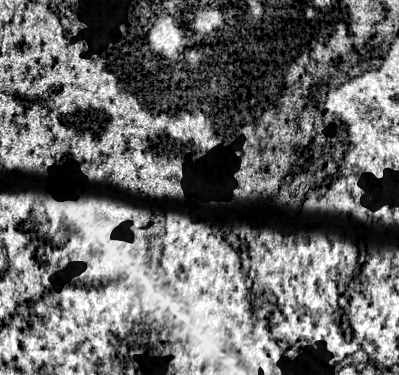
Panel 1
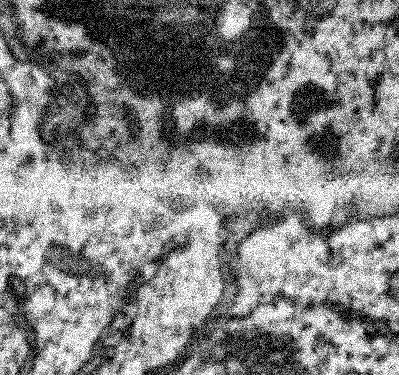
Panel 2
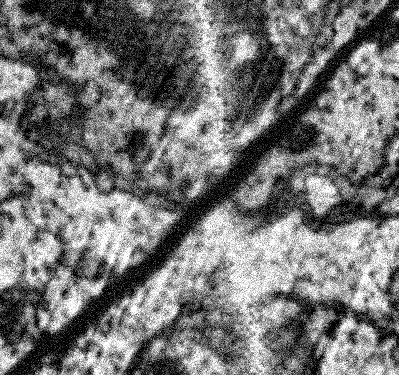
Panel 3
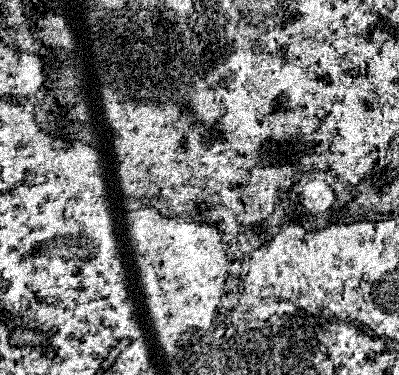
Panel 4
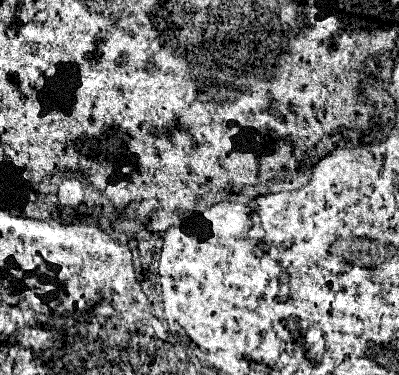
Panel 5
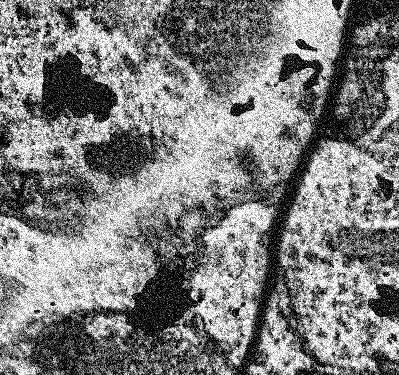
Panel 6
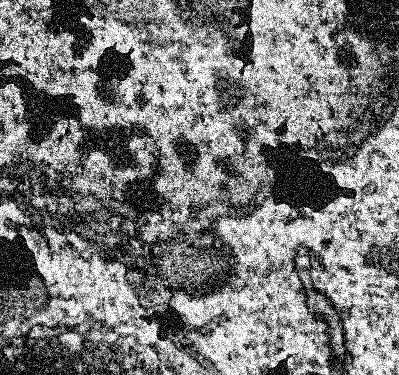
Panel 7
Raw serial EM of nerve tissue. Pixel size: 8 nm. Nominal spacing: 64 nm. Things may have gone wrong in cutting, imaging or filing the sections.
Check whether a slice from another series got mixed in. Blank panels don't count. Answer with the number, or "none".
none

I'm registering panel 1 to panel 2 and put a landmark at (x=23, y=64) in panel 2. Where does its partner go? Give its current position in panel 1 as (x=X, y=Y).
(x=375, y=73)

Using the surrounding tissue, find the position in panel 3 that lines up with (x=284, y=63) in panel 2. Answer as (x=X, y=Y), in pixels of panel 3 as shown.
(x=290, y=91)

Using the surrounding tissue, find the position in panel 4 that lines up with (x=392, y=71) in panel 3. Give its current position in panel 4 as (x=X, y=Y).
(x=390, y=72)

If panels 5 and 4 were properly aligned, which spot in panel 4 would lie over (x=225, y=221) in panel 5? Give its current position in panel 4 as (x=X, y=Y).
(x=146, y=227)

